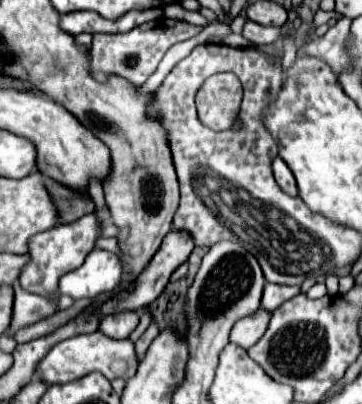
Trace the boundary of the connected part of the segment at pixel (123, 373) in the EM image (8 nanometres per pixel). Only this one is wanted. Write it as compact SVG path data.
M94 331L90 335L76 335L72 339L60 341L48 355L38 363L38 369L42 371L42 379L52 383L68 383L74 379L80 379L92 371L100 371L106 379L130 379L138 369L138 357L134 351L134 343L130 339L110 339L102 331Z

